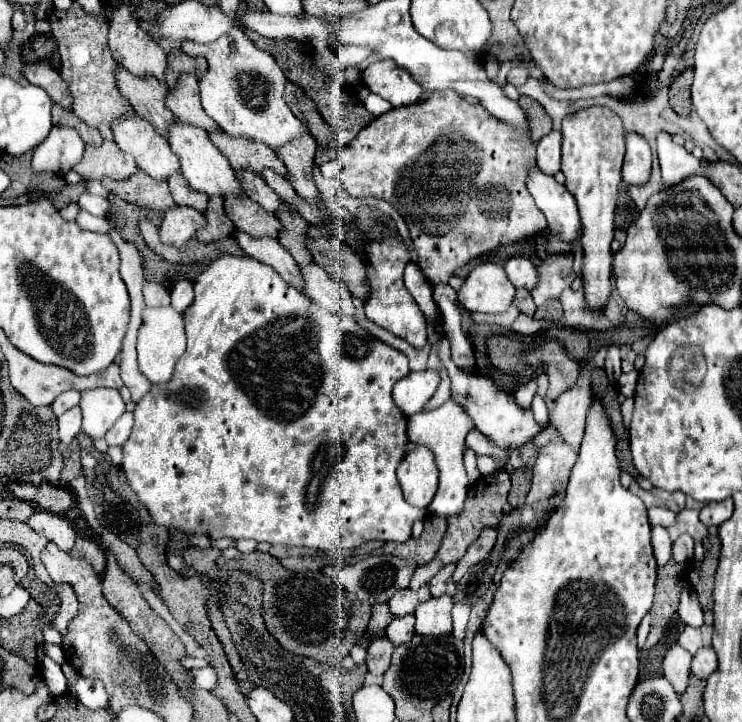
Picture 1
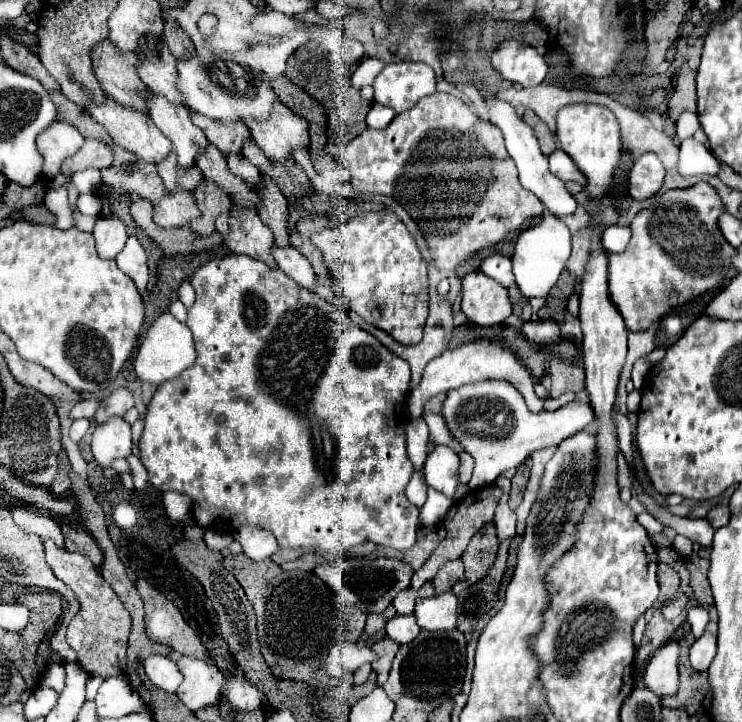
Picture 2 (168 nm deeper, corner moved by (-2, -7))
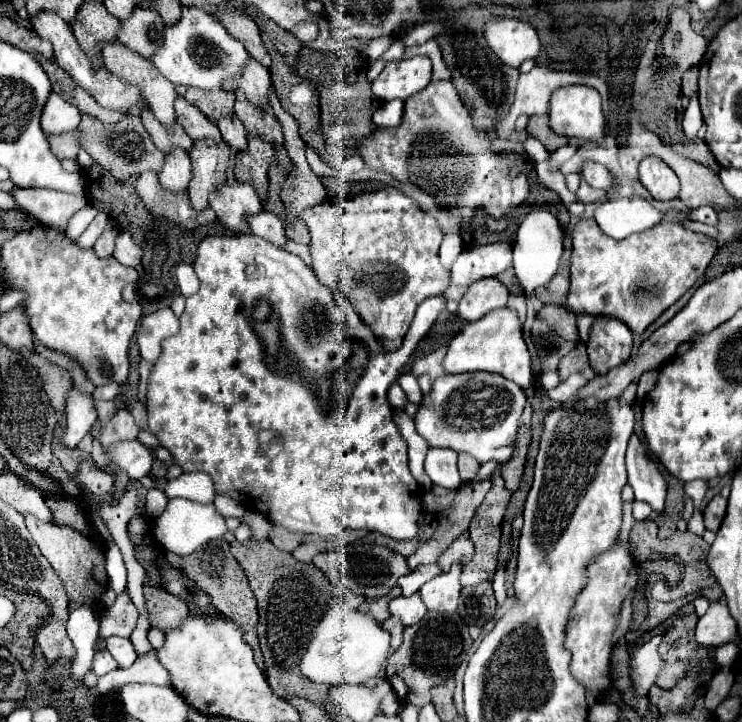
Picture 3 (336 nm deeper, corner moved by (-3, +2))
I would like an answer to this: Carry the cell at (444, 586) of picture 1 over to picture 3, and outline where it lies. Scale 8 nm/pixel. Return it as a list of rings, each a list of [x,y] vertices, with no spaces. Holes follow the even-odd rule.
[[[463,533],[463,535],[459,535],[445,551],[443,551],[443,555],[439,557],[439,567],[443,569],[443,571],[447,571],[451,565],[455,565],[455,563],[459,563],[459,565],[467,565],[469,561],[471,561],[471,557],[473,557],[473,545],[471,545],[471,541],[469,541],[469,533]]]

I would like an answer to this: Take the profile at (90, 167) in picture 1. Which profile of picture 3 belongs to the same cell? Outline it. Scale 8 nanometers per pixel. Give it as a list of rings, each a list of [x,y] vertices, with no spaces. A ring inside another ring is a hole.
[[[67,133],[63,137],[47,137],[51,151],[57,155],[57,159],[75,159],[77,153],[83,149],[81,145],[81,133]]]

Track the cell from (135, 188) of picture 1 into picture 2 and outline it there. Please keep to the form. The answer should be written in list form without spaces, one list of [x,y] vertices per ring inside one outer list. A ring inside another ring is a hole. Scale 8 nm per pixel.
[[[108,142],[108,146],[114,154],[114,162],[102,172],[104,184],[112,186],[120,194],[142,196],[152,204],[160,202],[160,198],[166,194],[166,186],[158,176],[156,164],[136,158],[136,154],[118,148],[114,142]]]

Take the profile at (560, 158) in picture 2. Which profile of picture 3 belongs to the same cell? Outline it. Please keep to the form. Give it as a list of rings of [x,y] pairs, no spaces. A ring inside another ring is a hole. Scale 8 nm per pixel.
[[[585,161],[585,163],[581,165],[581,175],[583,175],[583,179],[585,179],[591,187],[605,189],[605,191],[611,191],[611,189],[615,187],[615,181],[611,179],[609,171],[607,171],[603,165],[595,163],[595,161]]]

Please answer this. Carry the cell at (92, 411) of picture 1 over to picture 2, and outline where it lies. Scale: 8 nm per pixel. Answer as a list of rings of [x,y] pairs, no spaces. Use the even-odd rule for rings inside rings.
[[[110,418],[102,426],[96,426],[92,454],[100,468],[112,468],[114,460],[126,460],[132,454],[132,434],[124,418]]]

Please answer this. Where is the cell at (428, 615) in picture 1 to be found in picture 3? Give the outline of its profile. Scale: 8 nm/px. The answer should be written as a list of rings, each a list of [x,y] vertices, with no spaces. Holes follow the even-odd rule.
[[[453,565],[447,573],[441,573],[433,581],[425,583],[419,593],[421,601],[429,611],[441,611],[441,613],[453,613],[459,605],[459,593],[461,593],[461,565]]]

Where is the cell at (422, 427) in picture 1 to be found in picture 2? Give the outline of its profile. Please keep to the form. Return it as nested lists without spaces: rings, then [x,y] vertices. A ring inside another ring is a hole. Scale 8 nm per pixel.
[[[436,446],[426,460],[426,484],[448,498],[454,498],[458,486],[458,454],[448,446]]]

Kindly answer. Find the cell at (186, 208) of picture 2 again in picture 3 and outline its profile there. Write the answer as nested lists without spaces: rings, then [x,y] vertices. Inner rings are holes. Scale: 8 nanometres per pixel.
[[[173,149],[173,153],[169,153],[165,157],[165,165],[159,173],[161,187],[171,193],[183,193],[189,189],[191,177],[193,177],[193,173],[191,173],[189,155],[181,149]]]

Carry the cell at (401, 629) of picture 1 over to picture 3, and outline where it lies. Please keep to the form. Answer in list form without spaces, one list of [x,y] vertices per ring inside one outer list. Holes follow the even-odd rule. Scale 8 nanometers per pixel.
[[[415,593],[413,597],[397,597],[397,599],[393,599],[391,605],[389,605],[389,611],[391,611],[391,615],[397,615],[405,627],[421,621],[423,615],[427,613],[419,593]]]

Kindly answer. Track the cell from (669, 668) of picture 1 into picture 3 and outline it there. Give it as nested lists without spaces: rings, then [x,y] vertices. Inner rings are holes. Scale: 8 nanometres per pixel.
[[[651,637],[647,643],[639,645],[637,651],[631,655],[631,679],[633,687],[639,695],[647,695],[649,689],[655,685],[655,679],[665,667],[665,661],[659,655],[661,637]]]

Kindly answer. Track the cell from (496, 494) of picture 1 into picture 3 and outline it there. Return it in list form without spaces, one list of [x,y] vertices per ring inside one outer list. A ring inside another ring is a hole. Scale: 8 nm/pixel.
[[[479,481],[471,483],[461,489],[455,503],[439,513],[439,527],[433,533],[429,541],[425,541],[411,557],[407,557],[409,569],[417,569],[419,565],[431,565],[437,563],[439,555],[461,535],[469,529],[469,523],[475,515],[475,509],[485,499],[487,491],[491,489],[491,481]]]

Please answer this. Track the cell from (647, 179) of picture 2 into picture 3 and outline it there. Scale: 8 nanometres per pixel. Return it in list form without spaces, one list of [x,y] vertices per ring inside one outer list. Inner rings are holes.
[[[645,157],[639,163],[639,181],[651,193],[653,199],[671,201],[679,195],[679,181],[673,169],[657,157]]]

